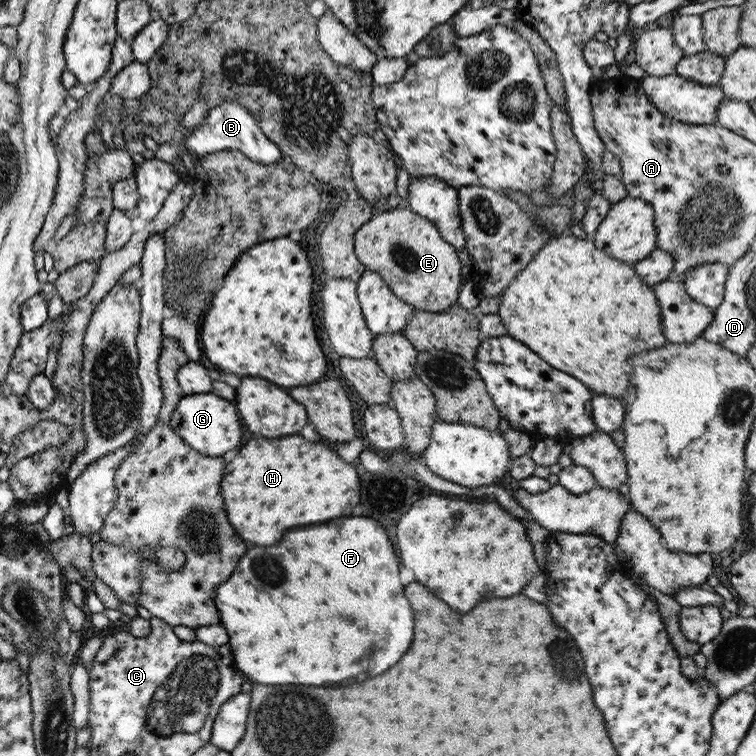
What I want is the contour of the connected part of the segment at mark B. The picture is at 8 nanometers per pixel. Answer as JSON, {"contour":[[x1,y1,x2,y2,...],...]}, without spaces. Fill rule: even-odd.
{"contour":[[223,100,219,106,209,110,206,120,184,138,183,145,188,152,194,152,198,156,220,150,238,150,249,160,265,166,282,161,283,156,277,146,261,132,247,110,231,100]]}

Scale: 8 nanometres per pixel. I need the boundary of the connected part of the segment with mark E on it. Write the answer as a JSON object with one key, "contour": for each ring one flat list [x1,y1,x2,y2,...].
{"contour":[[405,202,395,208,377,211,365,224,359,226,353,235,354,255,365,269,376,272,391,292,403,300,412,309,423,312,445,312,457,300,461,278,459,268,462,265,459,253,443,240,434,224,410,211]]}

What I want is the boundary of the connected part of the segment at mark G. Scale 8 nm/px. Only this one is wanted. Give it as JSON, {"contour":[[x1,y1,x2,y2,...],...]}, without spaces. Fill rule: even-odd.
{"contour":[[213,394,184,395,177,401,168,425,199,454,219,457,241,442,241,424,233,404]]}

